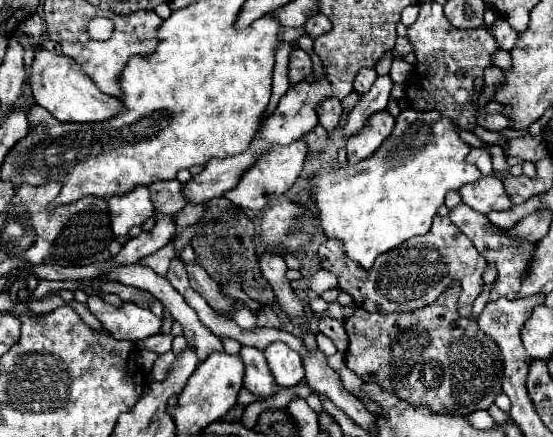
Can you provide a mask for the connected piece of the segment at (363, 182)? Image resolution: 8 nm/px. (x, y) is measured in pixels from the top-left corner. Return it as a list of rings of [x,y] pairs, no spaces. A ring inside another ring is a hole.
[[[411,107],[403,109],[393,133],[371,157],[359,165],[333,163],[315,171],[311,197],[317,203],[323,233],[343,241],[345,255],[369,269],[377,255],[415,235],[425,235],[449,191],[483,177],[477,167],[465,163],[469,151],[471,147],[461,141],[449,119],[421,115]]]

